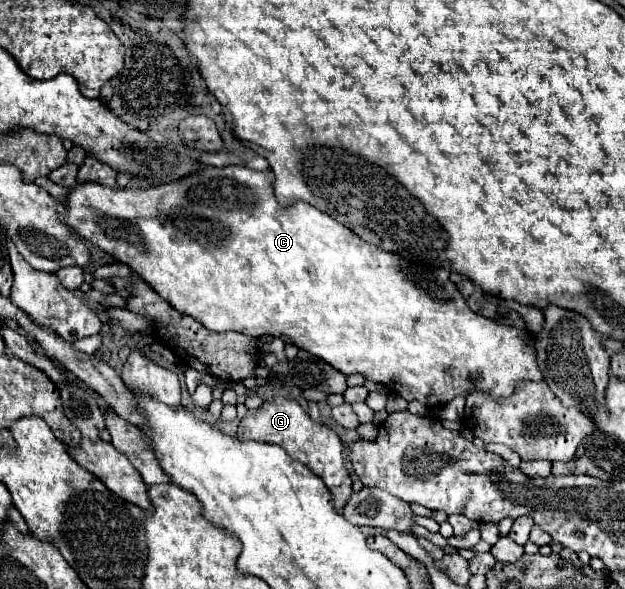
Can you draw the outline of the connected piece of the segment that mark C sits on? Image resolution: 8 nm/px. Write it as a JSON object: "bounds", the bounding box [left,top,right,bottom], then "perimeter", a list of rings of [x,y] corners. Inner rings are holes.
{"bounds":[64,165,542,407],"perimeter":[[[228,165],[228,167],[204,167],[196,173],[190,173],[182,179],[150,185],[146,189],[110,189],[100,183],[80,183],[70,187],[66,199],[66,219],[64,223],[76,231],[80,237],[90,241],[92,245],[100,247],[120,263],[128,265],[132,271],[136,271],[162,299],[166,299],[172,307],[182,311],[184,315],[194,317],[204,327],[212,331],[238,331],[250,337],[260,335],[274,335],[284,339],[284,343],[292,343],[300,349],[306,349],[308,353],[324,359],[326,363],[334,365],[344,375],[362,373],[366,379],[372,379],[376,383],[384,383],[392,393],[400,393],[406,401],[418,399],[426,407],[444,405],[452,401],[456,395],[470,393],[474,389],[478,391],[492,391],[498,385],[498,397],[508,397],[512,393],[512,387],[516,385],[516,379],[542,379],[542,373],[536,363],[536,351],[534,343],[530,339],[528,331],[520,331],[510,325],[496,323],[492,319],[480,317],[466,305],[466,299],[458,291],[458,287],[450,281],[448,269],[430,269],[422,265],[414,265],[394,253],[388,253],[376,245],[370,245],[362,241],[354,231],[334,221],[330,215],[322,213],[320,209],[312,207],[306,201],[296,201],[290,207],[282,207],[274,199],[272,191],[272,175],[270,171],[254,171],[244,165]]]}

